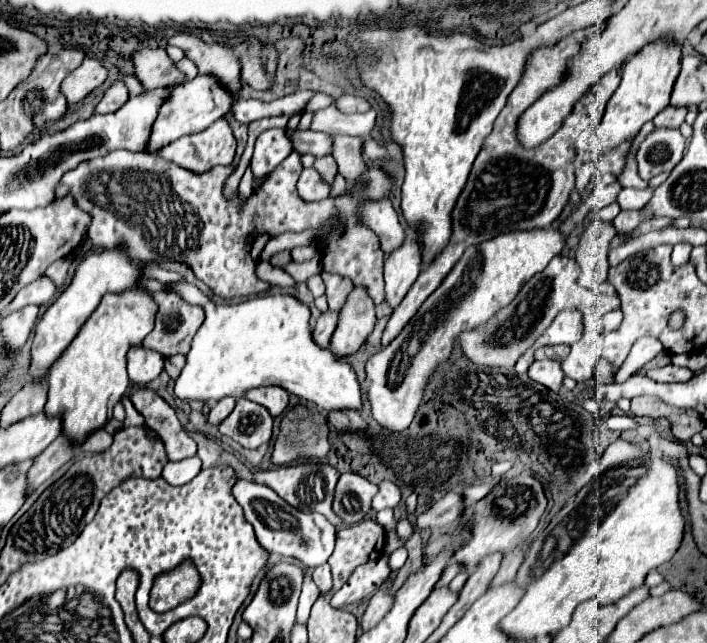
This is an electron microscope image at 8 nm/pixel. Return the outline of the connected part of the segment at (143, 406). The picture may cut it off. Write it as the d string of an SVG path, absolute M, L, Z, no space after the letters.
M143 385L131 393L135 409L145 417L145 423L161 435L171 461L181 461L197 453L197 443L181 427L175 409L151 387Z

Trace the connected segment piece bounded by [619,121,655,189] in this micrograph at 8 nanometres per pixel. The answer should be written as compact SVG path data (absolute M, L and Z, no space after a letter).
M649 121L649 123L643 125L643 129L639 131L639 135L633 139L631 149L629 149L629 155L627 155L627 161L625 161L625 167L623 167L621 175L619 175L619 183L621 183L623 187L635 187L635 189L645 189L645 187L647 187L647 181L643 181L643 179L639 177L639 173L637 173L635 153L637 153L637 147L641 145L641 141L645 139L645 135L651 133L653 129L655 129L655 127L653 127L653 123Z

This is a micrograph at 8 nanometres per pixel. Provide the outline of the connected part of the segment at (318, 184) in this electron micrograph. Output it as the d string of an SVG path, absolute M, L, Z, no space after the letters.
M315 167L303 169L297 189L299 189L299 195L303 195L303 199L307 199L307 201L325 199L331 193L331 185L327 181L323 181L321 173Z

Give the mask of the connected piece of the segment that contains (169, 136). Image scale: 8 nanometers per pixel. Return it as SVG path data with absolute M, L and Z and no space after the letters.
M197 75L193 81L185 81L179 87L173 87L169 99L165 99L163 105L159 107L159 115L153 123L153 131L145 151L155 153L183 135L191 135L207 129L211 123L215 123L215 119L223 117L229 111L229 107L231 107L231 97L227 95L227 91L223 91L223 87L219 87L215 77Z

